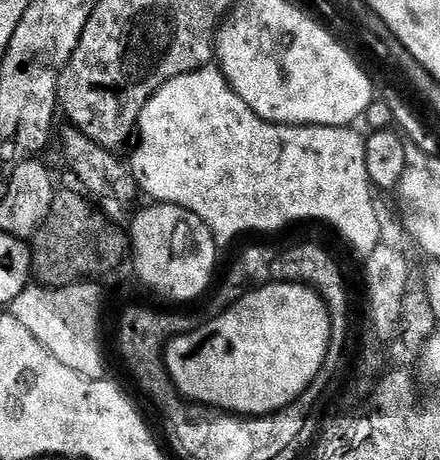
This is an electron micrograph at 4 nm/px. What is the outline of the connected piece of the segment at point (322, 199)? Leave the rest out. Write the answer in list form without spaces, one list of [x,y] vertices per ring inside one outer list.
[[[208,64],[197,72],[189,72],[185,76],[177,76],[166,82],[145,104],[139,117],[137,141],[134,146],[135,151],[131,154],[131,160],[129,159],[129,167],[138,182],[138,189],[144,195],[147,193],[151,197],[148,199],[155,202],[168,202],[193,212],[215,235],[216,243],[231,242],[238,234],[247,234],[250,230],[279,230],[290,222],[307,222],[312,218],[315,222],[328,222],[360,254],[360,259],[366,260],[384,237],[379,214],[375,211],[375,202],[371,199],[373,187],[365,164],[364,135],[359,135],[355,128],[345,126],[279,126],[276,122],[267,122],[261,116],[257,116],[257,112],[253,112],[253,108],[249,108],[249,104],[241,100],[241,96],[237,96],[237,92],[229,85],[218,65]]]

